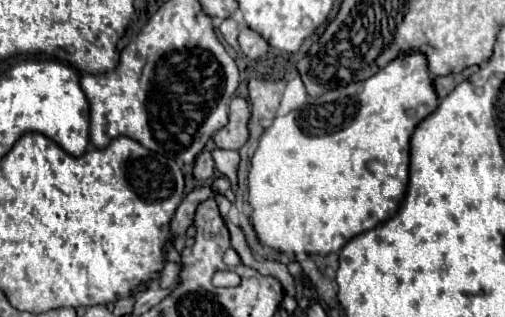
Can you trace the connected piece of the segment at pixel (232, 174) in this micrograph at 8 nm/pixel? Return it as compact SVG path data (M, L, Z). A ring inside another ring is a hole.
M212 149L212 159L214 159L214 165L216 169L230 179L232 187L236 187L236 167L238 167L238 161L240 161L240 155L238 151L226 151L226 149Z

